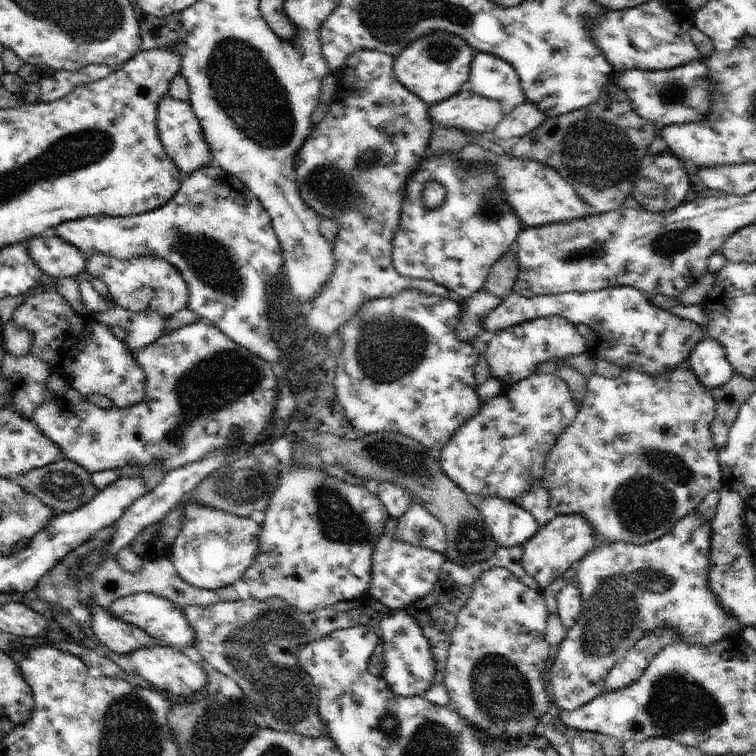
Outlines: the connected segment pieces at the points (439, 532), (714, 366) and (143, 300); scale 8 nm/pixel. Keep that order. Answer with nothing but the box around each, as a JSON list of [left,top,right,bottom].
[[397,500,447,555],[686,336,735,392],[85,254,188,317]]

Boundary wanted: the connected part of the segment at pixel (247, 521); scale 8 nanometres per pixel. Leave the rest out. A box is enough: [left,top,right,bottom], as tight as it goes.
[168,499,261,591]

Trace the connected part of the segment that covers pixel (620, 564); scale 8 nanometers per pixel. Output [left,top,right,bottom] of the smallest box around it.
[547,512,742,712]

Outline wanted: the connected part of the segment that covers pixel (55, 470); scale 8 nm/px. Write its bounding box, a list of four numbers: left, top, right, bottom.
[18,459,97,514]

